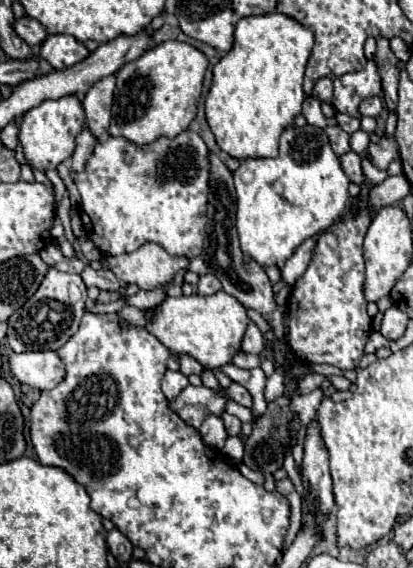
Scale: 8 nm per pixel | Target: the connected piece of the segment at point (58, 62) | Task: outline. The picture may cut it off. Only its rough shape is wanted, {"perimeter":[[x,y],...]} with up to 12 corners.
{"perimeter":[[48,35],[38,55],[54,69],[82,61],[90,51],[72,35]]}

